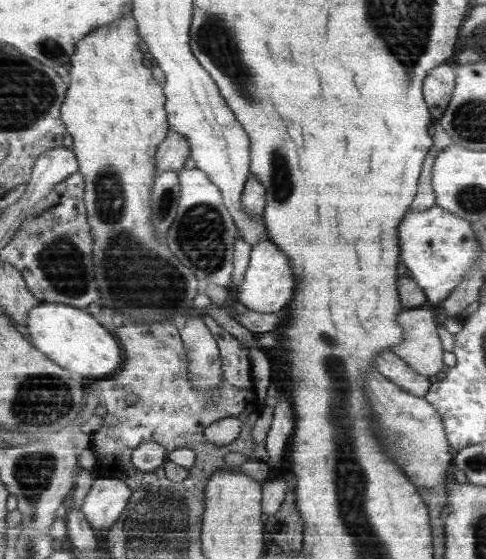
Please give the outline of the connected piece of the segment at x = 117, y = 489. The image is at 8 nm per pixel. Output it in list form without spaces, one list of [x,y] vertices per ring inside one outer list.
[[[100,476],[95,480],[81,507],[95,534],[106,533],[115,525],[133,492],[122,479]]]

